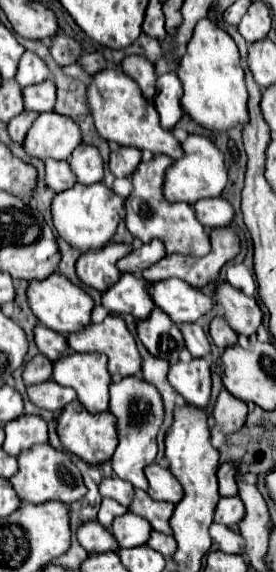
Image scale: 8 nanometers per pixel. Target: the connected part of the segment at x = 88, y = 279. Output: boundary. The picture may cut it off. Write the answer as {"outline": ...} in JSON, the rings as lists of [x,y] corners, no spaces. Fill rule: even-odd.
{"outline":[[[108,243],[104,249],[92,249],[92,253],[82,253],[76,261],[76,273],[84,285],[106,291],[122,275],[116,267],[116,261],[130,251],[130,243]]]}

